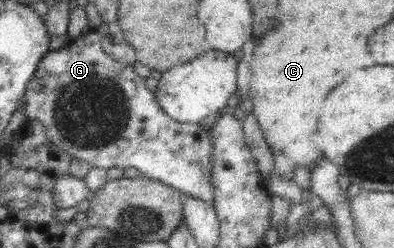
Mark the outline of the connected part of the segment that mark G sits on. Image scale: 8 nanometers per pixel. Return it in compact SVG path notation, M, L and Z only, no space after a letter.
M95 29L72 38L67 47L47 52L33 72L24 97L26 117L41 122L46 128L46 136L72 158L101 169L135 167L141 175L169 185L185 197L203 200L215 208L209 130L202 124L185 125L170 119L159 108L153 92L145 86L145 79L133 70L133 66L123 65L105 53L100 33Z

